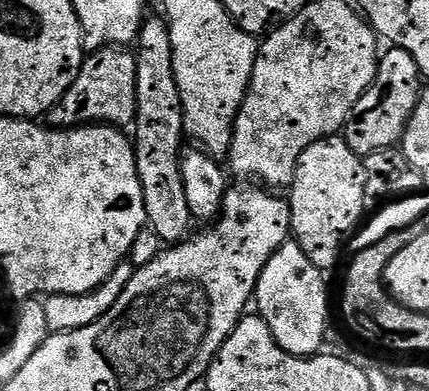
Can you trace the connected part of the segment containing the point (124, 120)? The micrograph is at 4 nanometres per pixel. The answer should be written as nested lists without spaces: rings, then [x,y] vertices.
[[[106,46],[103,50],[91,51],[85,57],[74,84],[70,84],[62,100],[58,100],[55,108],[48,111],[46,118],[56,128],[93,124],[128,128],[136,121],[137,108],[135,53],[128,48]]]

